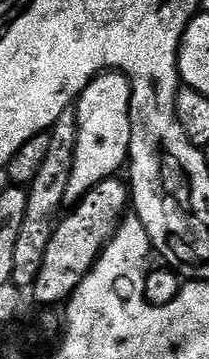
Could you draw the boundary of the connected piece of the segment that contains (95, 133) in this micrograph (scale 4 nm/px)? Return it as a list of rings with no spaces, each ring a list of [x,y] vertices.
[[[112,70],[96,76],[77,97],[75,105],[77,110],[77,145],[75,146],[75,162],[71,166],[71,182],[67,182],[66,201],[81,200],[92,188],[99,186],[99,182],[116,177],[120,173],[117,171],[120,168],[122,171],[126,167],[129,147],[133,141],[131,138],[131,130],[133,129],[132,103],[133,87],[129,85],[129,79],[121,75],[120,72]]]

